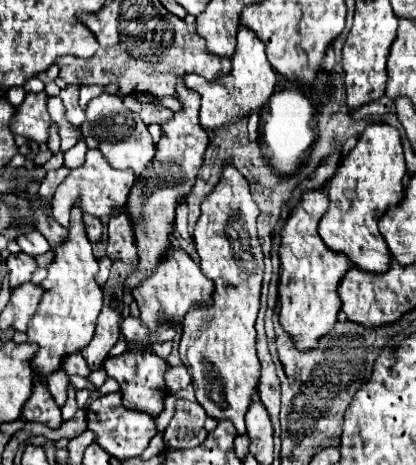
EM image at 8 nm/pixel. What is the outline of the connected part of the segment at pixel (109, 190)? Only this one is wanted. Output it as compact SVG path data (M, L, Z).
M88 148L86 152L86 162L80 168L72 168L68 178L56 188L56 194L50 200L52 206L52 216L64 226L68 228L68 216L72 209L72 204L76 198L80 198L80 206L84 212L92 214L92 216L110 216L112 208L116 206L124 206L128 192L134 184L136 176L132 170L114 170L102 156L102 152L98 148Z

